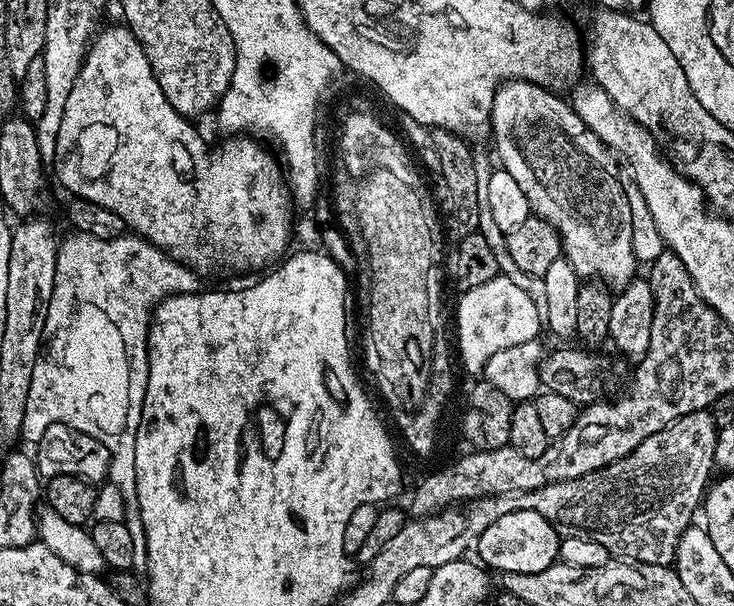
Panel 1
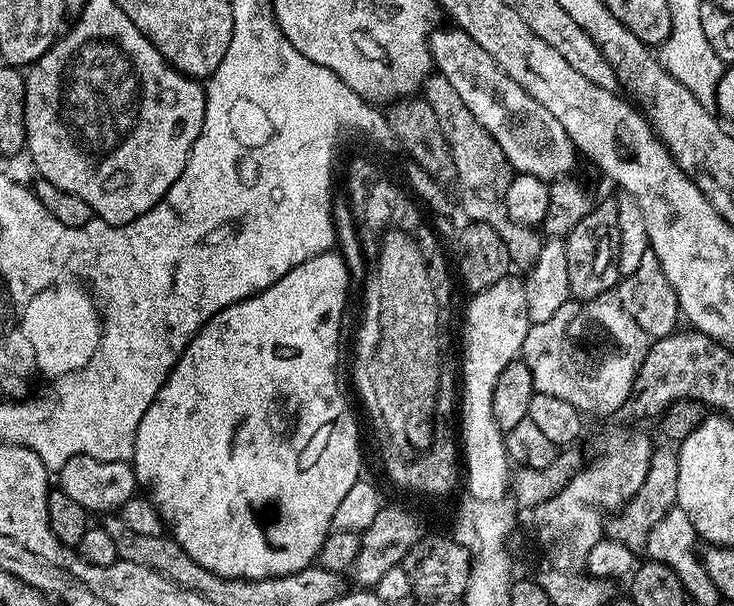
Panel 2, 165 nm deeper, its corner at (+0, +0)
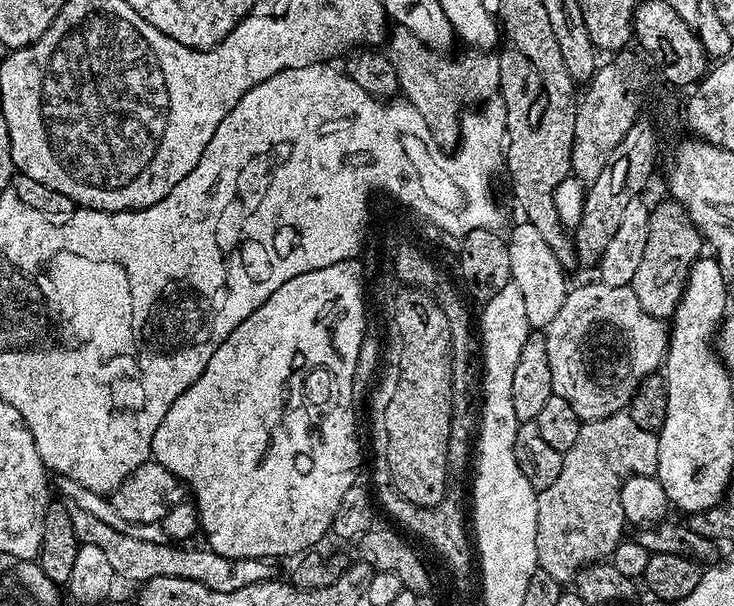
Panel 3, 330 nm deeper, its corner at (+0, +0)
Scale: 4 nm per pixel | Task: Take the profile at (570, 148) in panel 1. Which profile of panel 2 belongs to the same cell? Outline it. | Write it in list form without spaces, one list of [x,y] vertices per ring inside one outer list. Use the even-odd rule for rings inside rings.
[[[455,26],[437,27],[428,38],[428,49],[435,71],[448,79],[454,89],[458,90],[459,97],[466,102],[478,122],[493,136],[517,173],[553,182],[560,177],[567,177],[572,172],[571,168],[576,164],[578,153],[570,134],[562,130],[562,122],[558,122],[558,118],[554,118],[554,114],[550,114],[550,110],[542,106],[542,102],[538,102],[526,90],[522,90],[522,86],[518,86],[518,82],[514,82],[510,74],[502,71],[498,62],[494,62],[494,58],[490,58],[490,54],[486,54],[486,50],[482,50],[482,46],[474,42],[474,38],[470,38],[470,34]]]

